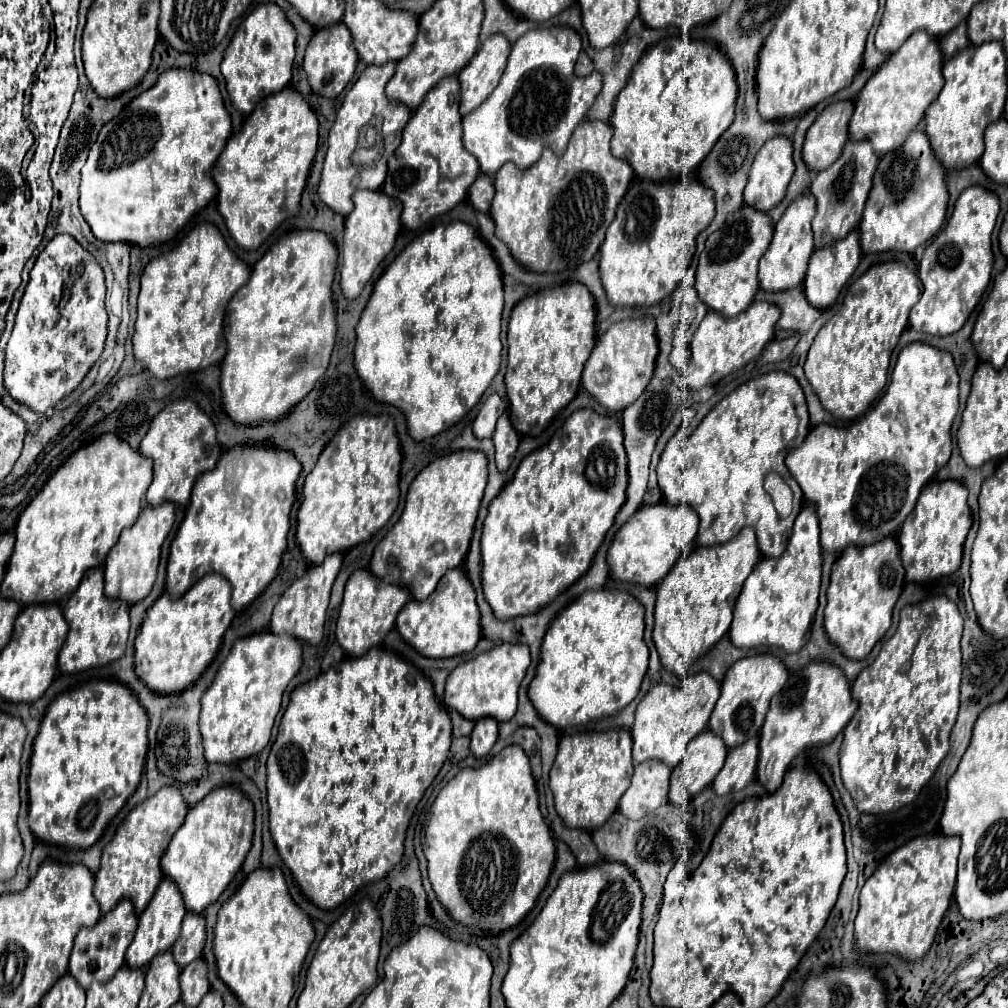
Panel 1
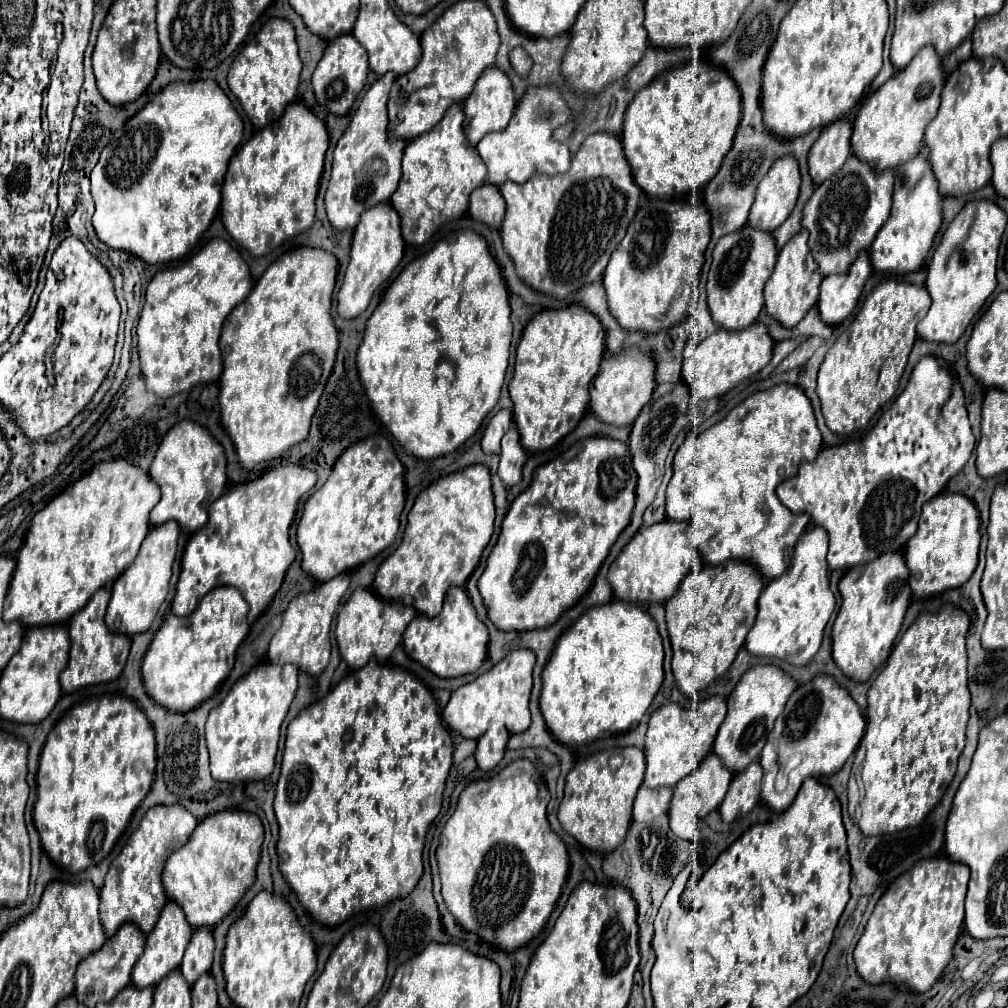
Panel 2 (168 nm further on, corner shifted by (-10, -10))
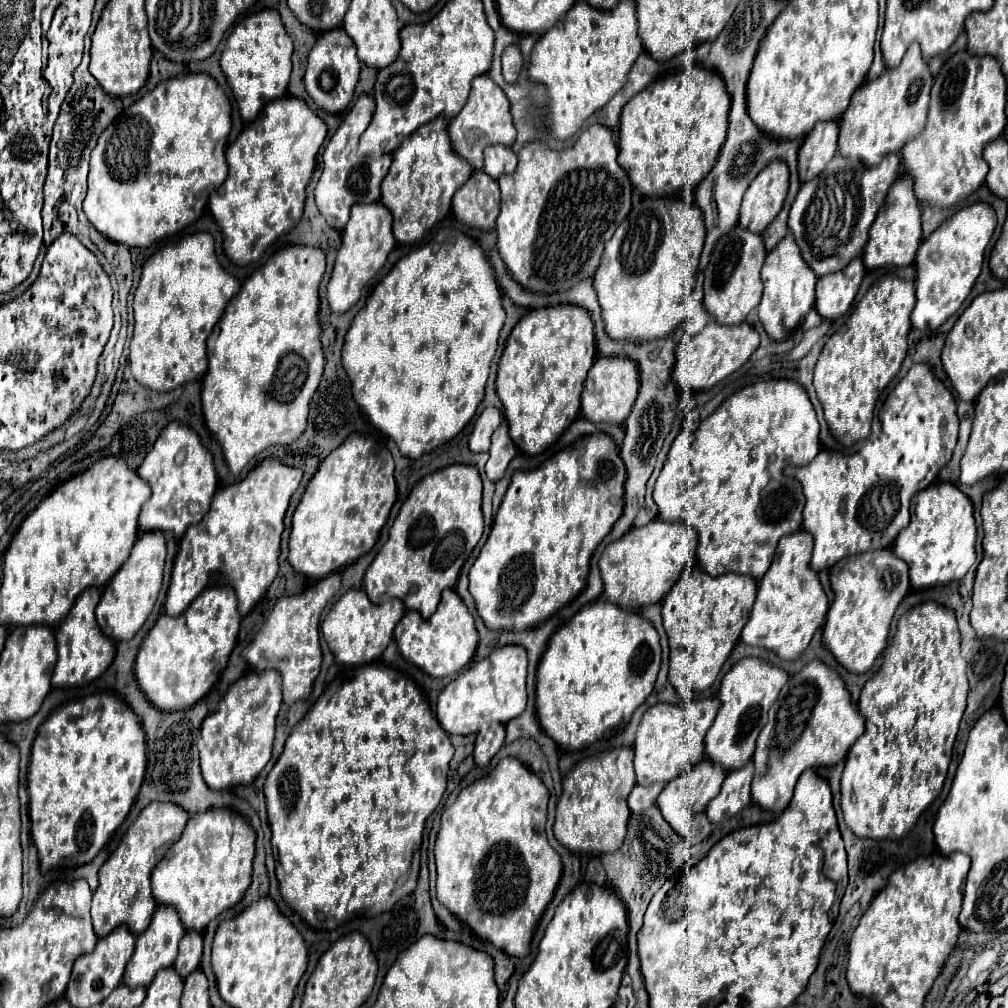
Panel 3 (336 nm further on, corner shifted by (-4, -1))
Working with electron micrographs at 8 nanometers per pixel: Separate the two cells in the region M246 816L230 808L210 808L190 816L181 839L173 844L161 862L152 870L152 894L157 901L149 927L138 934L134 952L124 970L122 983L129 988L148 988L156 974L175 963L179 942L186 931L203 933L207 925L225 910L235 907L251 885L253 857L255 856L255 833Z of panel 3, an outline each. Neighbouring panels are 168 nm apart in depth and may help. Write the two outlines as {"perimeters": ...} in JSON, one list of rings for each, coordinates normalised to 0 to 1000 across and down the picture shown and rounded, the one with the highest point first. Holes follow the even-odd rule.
{"perimeters":[[[[208,802],[188,810],[180,832],[172,837],[160,855],[151,863],[151,887],[159,899],[171,899],[176,904],[184,924],[201,926],[205,918],[223,903],[233,900],[249,878],[253,826],[244,810],[228,802]]],[[[156,898],[148,920],[145,920],[135,930],[133,944],[124,959],[121,975],[128,980],[136,980],[137,978],[147,980],[156,965],[172,958],[176,949],[178,935],[184,926],[184,921],[177,911],[176,904],[171,899]]]]}

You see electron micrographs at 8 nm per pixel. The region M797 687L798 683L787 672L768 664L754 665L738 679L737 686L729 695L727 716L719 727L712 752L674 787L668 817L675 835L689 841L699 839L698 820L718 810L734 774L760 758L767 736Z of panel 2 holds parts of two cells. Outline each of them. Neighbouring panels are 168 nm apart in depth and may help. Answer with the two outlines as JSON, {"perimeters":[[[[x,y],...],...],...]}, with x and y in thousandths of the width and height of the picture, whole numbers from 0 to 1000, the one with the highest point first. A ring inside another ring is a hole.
{"perimeters":[[[[762,659],[748,660],[732,674],[731,681],[723,689],[721,710],[713,721],[706,744],[727,768],[754,752],[761,730],[791,682],[792,678],[781,667]]],[[[705,746],[697,756],[693,757],[689,765],[674,775],[669,781],[668,794],[663,805],[664,817],[668,826],[674,831],[691,834],[693,832],[692,813],[700,812],[700,809],[707,804],[712,804],[727,771],[727,766],[717,758],[713,749]]]]}

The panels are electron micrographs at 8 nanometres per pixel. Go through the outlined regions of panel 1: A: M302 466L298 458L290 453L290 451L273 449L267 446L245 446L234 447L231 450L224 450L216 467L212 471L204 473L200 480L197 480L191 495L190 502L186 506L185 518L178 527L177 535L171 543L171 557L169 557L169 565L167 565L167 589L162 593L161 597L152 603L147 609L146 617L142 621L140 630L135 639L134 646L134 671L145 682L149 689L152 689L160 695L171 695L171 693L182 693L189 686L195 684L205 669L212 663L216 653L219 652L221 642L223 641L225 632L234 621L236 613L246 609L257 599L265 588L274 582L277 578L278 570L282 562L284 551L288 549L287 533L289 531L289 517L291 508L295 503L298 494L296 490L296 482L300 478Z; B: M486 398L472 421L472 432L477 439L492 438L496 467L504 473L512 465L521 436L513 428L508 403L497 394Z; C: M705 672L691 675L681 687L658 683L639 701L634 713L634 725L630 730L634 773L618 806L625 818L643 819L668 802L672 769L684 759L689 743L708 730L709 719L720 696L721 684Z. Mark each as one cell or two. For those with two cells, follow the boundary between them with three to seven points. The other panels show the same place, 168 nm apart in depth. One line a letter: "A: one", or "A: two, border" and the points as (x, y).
A: two, border (165, 593), (176, 598), (204, 574), (218, 572), (230, 585), (229, 602), (236, 612)
B: two, border (508, 412), (505, 411), (497, 419), (492, 437)
C: two, border (634, 766), (650, 759), (658, 759), (671, 769)

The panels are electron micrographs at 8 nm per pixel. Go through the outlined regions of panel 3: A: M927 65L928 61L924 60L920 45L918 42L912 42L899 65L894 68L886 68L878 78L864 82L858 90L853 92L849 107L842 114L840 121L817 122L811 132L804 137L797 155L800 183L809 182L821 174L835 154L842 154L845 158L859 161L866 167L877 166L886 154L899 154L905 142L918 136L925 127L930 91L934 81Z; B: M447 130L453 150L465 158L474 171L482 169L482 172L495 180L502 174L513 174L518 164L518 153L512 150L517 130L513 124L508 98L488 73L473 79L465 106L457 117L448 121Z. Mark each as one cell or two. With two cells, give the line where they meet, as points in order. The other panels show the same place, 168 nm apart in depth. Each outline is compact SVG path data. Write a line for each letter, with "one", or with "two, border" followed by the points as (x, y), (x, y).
A: two, border (838, 121), (837, 137), (838, 153)
B: two, border (511, 147), (500, 144), (488, 145), (483, 151), (482, 169)

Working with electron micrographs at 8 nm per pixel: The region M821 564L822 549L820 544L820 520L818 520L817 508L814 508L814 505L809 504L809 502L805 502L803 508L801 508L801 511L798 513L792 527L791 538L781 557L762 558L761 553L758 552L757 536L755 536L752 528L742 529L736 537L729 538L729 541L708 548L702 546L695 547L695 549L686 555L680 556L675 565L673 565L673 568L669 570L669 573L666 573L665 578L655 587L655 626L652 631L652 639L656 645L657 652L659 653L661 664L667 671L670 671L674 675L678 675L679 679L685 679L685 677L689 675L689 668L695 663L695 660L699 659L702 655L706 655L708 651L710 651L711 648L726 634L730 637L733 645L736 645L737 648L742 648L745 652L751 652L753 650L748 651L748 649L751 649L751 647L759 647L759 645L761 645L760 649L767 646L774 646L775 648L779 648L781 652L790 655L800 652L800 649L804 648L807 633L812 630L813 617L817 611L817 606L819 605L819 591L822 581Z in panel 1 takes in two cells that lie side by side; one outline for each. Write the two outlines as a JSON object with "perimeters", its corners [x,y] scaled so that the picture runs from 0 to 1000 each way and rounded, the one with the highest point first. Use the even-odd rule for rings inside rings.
{"perimeters":[[[[799,498],[797,504],[792,509],[788,521],[786,523],[785,534],[782,537],[781,543],[779,544],[779,548],[775,551],[775,553],[758,553],[755,554],[754,557],[751,558],[750,563],[747,563],[745,570],[743,573],[739,575],[739,579],[737,580],[737,584],[735,585],[734,592],[732,592],[731,599],[729,599],[727,617],[725,618],[724,625],[722,627],[722,631],[724,632],[727,640],[730,640],[731,643],[736,643],[739,647],[745,647],[747,645],[742,646],[745,642],[753,642],[754,644],[761,641],[768,641],[769,643],[773,643],[775,647],[779,649],[788,649],[794,647],[794,644],[798,643],[799,634],[801,634],[801,628],[806,625],[807,612],[811,606],[811,601],[813,600],[813,586],[814,582],[814,560],[815,560],[815,545],[813,540],[813,516],[812,516],[811,504],[808,504],[808,501],[803,500],[803,498]]],[[[739,524],[730,533],[705,543],[689,543],[681,551],[672,555],[668,563],[651,581],[651,598],[647,634],[651,640],[656,659],[662,666],[673,670],[674,674],[682,672],[685,661],[696,650],[700,650],[710,638],[722,629],[727,617],[729,599],[734,592],[739,575],[756,554],[752,548],[751,532],[746,524]]]]}

